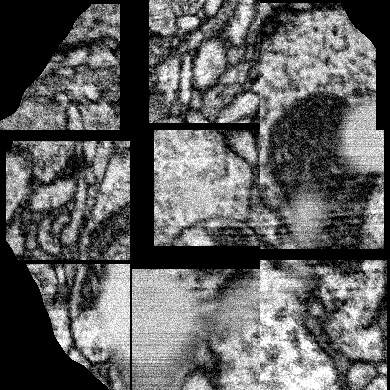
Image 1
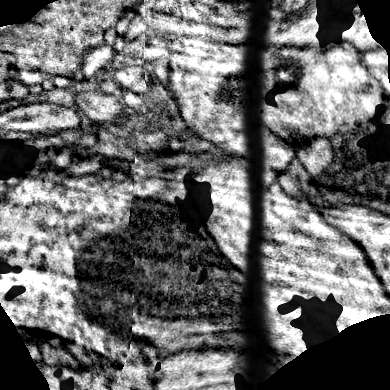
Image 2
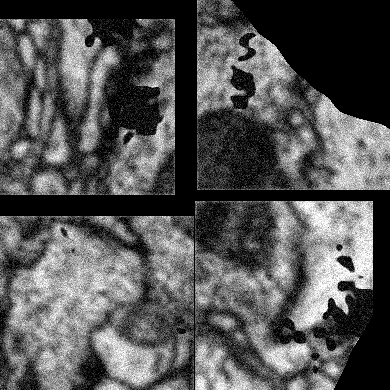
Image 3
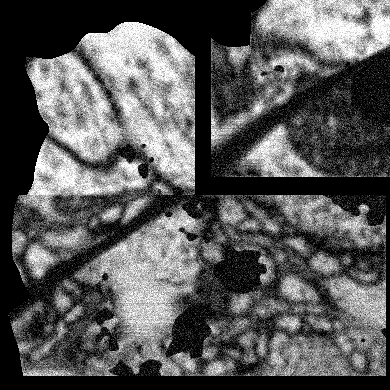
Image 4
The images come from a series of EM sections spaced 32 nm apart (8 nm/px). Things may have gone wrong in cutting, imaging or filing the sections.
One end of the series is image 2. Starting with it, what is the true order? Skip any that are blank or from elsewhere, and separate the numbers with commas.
2, 1, 3, 4

